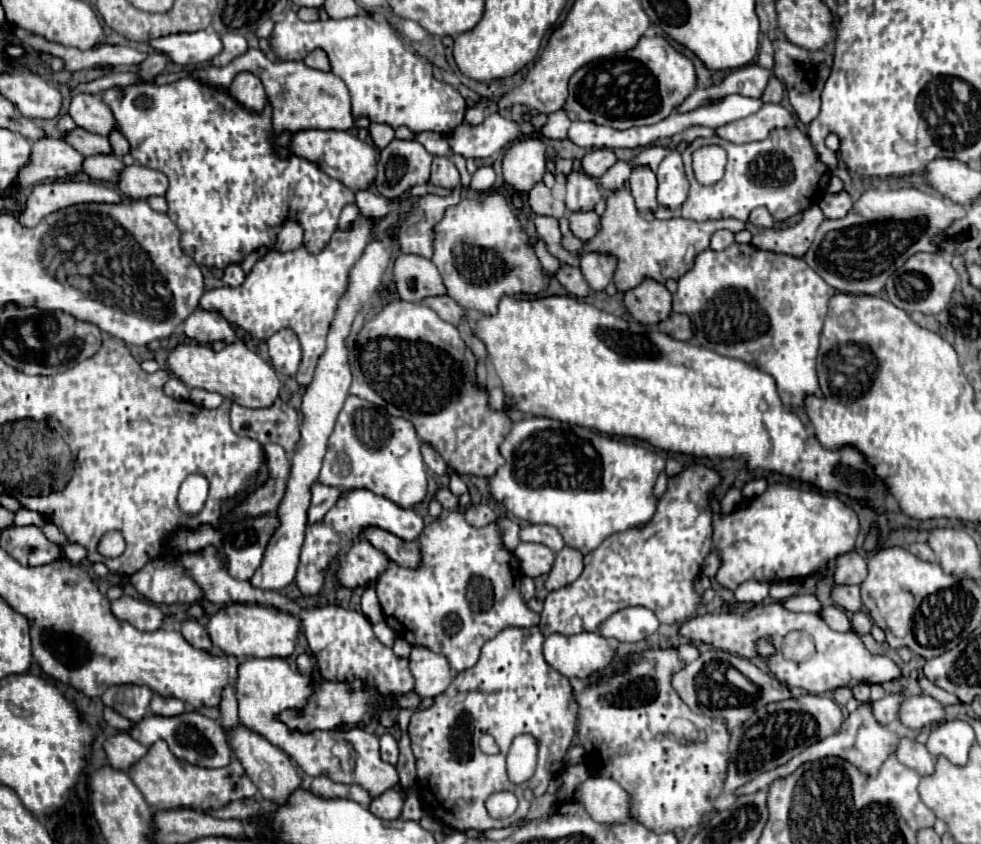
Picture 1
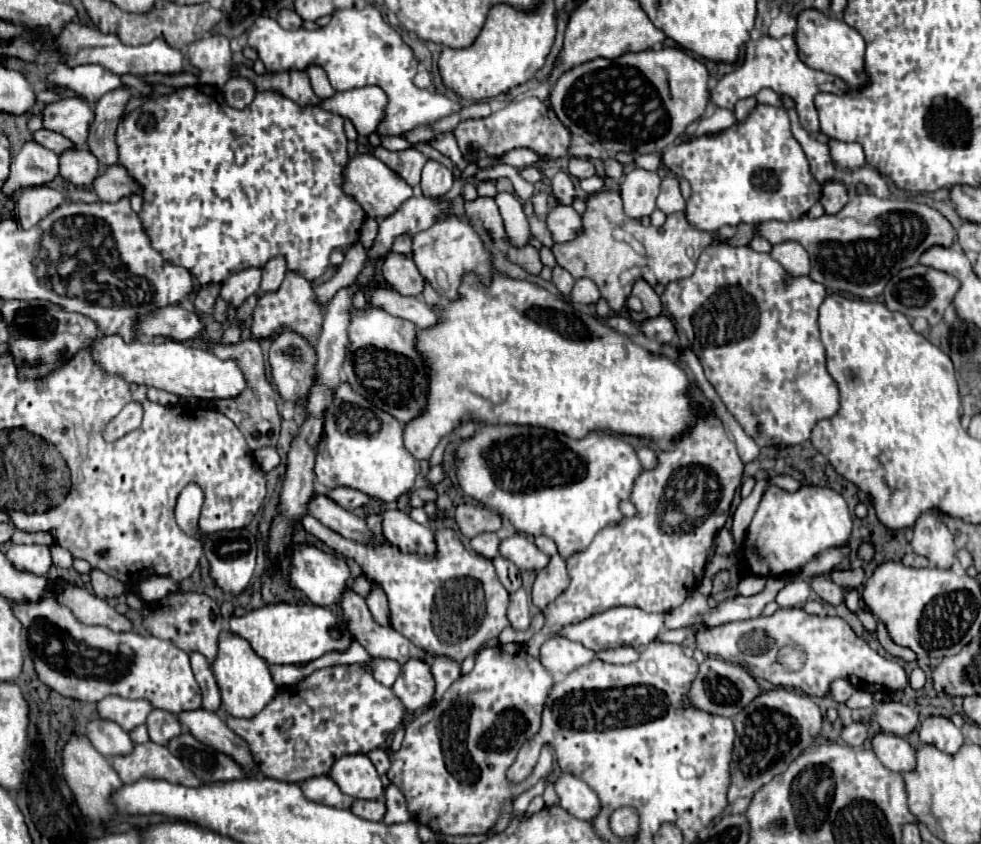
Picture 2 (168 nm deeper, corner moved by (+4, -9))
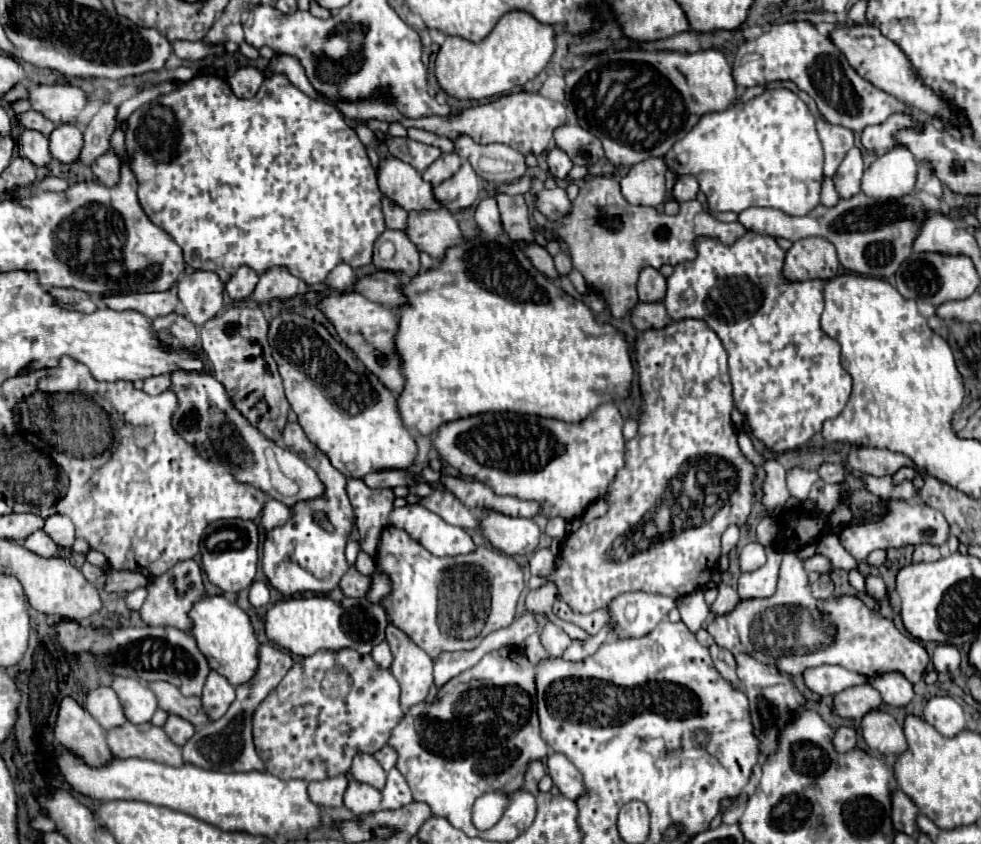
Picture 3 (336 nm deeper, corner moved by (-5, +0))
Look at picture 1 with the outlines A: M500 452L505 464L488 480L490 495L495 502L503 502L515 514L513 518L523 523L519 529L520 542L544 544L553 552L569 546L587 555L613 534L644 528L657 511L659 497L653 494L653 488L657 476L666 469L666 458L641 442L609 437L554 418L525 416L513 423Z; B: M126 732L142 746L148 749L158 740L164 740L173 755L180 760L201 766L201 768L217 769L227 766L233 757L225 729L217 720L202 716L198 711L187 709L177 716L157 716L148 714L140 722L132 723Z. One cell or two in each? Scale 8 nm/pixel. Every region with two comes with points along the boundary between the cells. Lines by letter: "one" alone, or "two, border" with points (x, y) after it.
A: two, border (523, 523), (552, 525), (560, 533), (566, 545)
B: one

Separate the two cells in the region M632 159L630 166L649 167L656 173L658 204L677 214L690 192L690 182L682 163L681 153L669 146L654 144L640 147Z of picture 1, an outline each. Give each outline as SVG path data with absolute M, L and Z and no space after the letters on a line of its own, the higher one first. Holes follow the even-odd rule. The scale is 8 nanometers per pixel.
M658 144L650 145L649 147L640 147L636 156L633 156L630 166L649 167L653 173L657 173L659 164L661 164L662 160L669 156L672 151L674 151L673 148Z
M672 151L662 160L657 169L656 179L658 204L677 214L690 192L690 182L680 152Z

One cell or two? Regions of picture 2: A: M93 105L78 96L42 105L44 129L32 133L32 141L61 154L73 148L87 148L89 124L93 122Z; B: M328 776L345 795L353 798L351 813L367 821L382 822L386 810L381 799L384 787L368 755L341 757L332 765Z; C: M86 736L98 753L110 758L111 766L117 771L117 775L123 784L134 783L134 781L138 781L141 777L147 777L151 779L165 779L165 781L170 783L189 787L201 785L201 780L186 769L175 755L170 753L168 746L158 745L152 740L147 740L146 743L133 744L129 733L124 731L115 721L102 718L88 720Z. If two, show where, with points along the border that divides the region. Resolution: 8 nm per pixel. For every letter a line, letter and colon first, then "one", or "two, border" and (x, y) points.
A: two, border (44, 128), (49, 128), (66, 136), (73, 145)
B: two, border (353, 798), (367, 799), (380, 799)
C: two, border (134, 744), (129, 752), (110, 758)

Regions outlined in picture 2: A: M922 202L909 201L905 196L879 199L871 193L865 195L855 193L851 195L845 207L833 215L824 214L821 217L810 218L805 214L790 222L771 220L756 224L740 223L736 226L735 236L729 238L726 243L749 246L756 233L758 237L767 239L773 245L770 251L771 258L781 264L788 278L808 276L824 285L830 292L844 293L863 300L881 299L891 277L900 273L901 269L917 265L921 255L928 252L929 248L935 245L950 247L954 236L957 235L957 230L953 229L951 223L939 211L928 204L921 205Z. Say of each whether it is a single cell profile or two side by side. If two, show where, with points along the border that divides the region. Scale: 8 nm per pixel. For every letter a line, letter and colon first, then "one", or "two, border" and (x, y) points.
A: two, border (773, 245), (787, 240), (796, 241), (809, 257), (810, 270), (808, 276)

